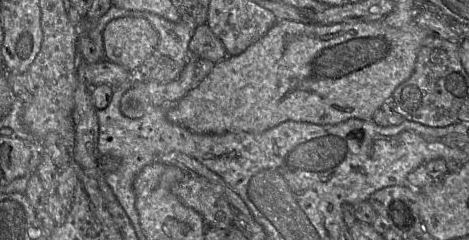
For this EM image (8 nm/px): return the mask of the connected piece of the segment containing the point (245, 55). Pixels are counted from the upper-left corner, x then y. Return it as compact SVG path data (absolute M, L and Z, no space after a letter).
M278 20L261 39L249 46L241 54L229 55L225 59L216 62L211 72L195 88L167 108L166 117L170 122L201 134L222 134L226 132L259 133L287 120L319 125L339 124L351 118L369 120L372 119L377 109L391 99L394 90L412 75L419 50L428 37L429 35L413 21L402 28L394 28L386 25L382 20L330 25Z

